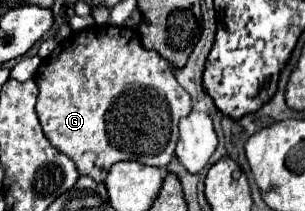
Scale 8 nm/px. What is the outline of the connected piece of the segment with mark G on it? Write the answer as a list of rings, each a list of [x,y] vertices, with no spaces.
[[[92,26],[70,34],[42,60],[34,80],[38,84],[36,112],[46,138],[54,148],[74,160],[80,174],[86,174],[96,182],[104,182],[110,166],[122,160],[164,168],[174,156],[178,120],[192,110],[190,94],[174,78],[168,60],[156,50],[144,48],[136,30],[122,26]]]

